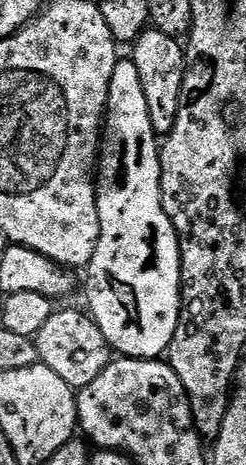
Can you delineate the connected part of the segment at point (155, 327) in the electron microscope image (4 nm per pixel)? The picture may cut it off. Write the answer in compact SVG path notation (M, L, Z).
M121 58L115 63L113 78L109 82L109 98L105 123L101 129L101 147L97 157L97 210L101 222L101 234L97 242L97 250L91 261L87 263L87 304L91 319L97 322L101 334L105 334L108 344L120 357L132 356L142 360L154 360L162 357L173 342L173 334L177 330L177 322L181 315L181 293L183 279L181 278L181 250L179 249L179 233L175 231L169 214L163 209L163 191L161 190L161 166L159 165L160 141L153 130L153 122L149 122L149 106L145 103L145 90L141 90L141 77L137 74L137 66L129 58Z

